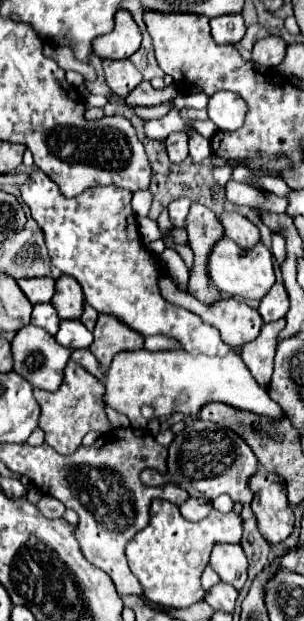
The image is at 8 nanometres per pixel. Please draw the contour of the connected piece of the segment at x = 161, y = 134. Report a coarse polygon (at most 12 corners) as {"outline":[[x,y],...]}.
{"outline":[[178,109],[166,117],[144,123],[148,139],[166,139],[174,131],[186,131]]}

